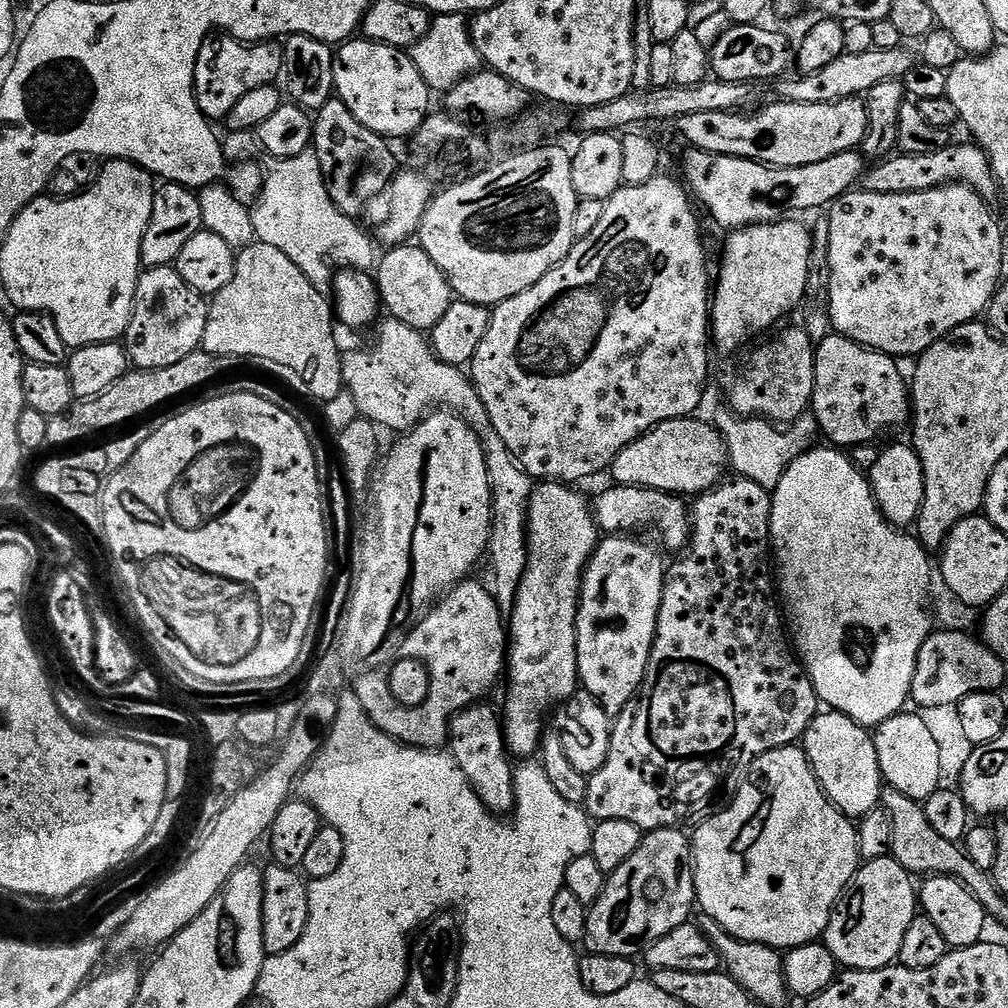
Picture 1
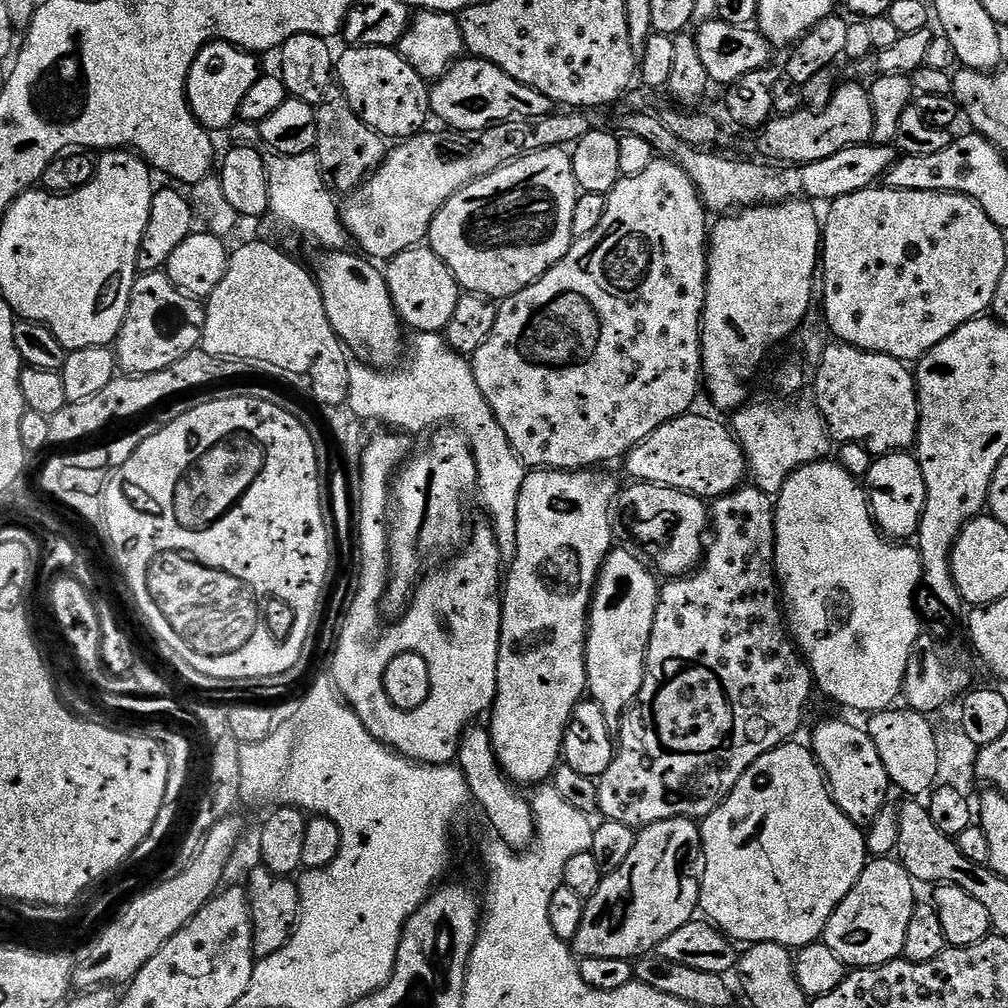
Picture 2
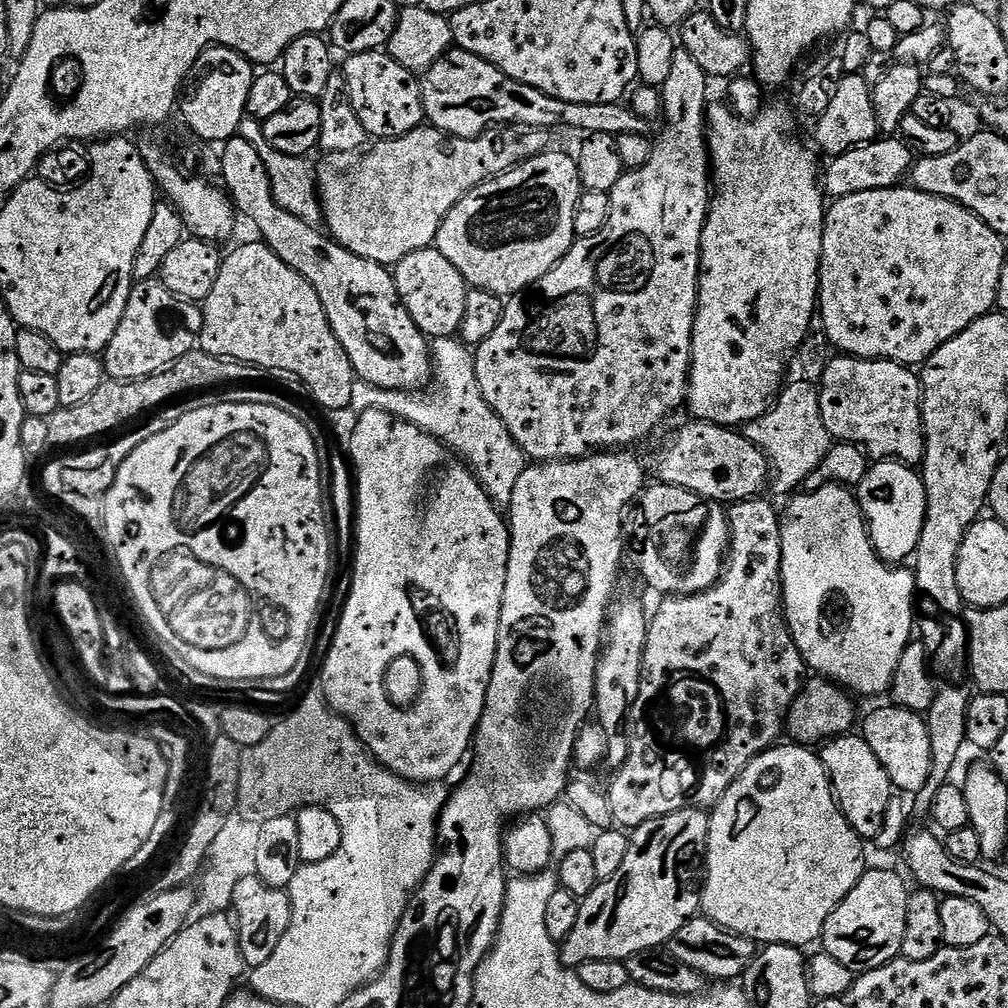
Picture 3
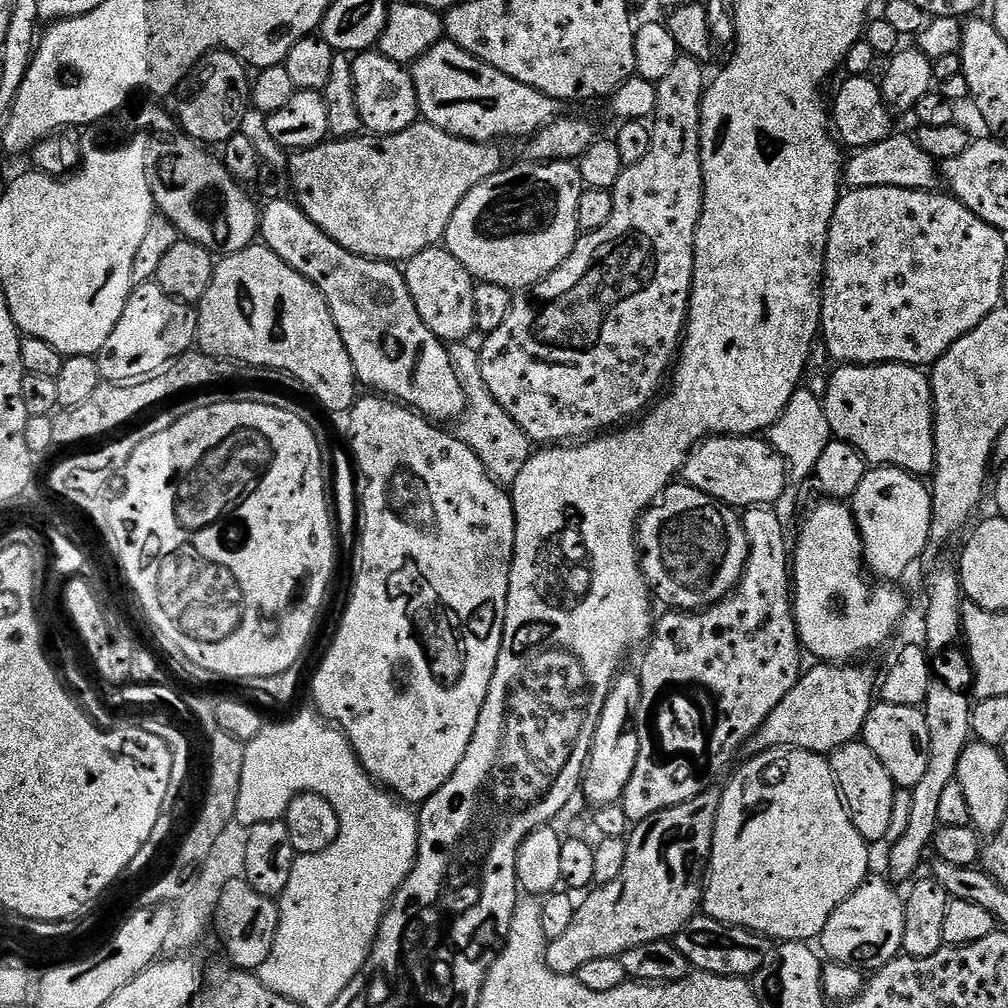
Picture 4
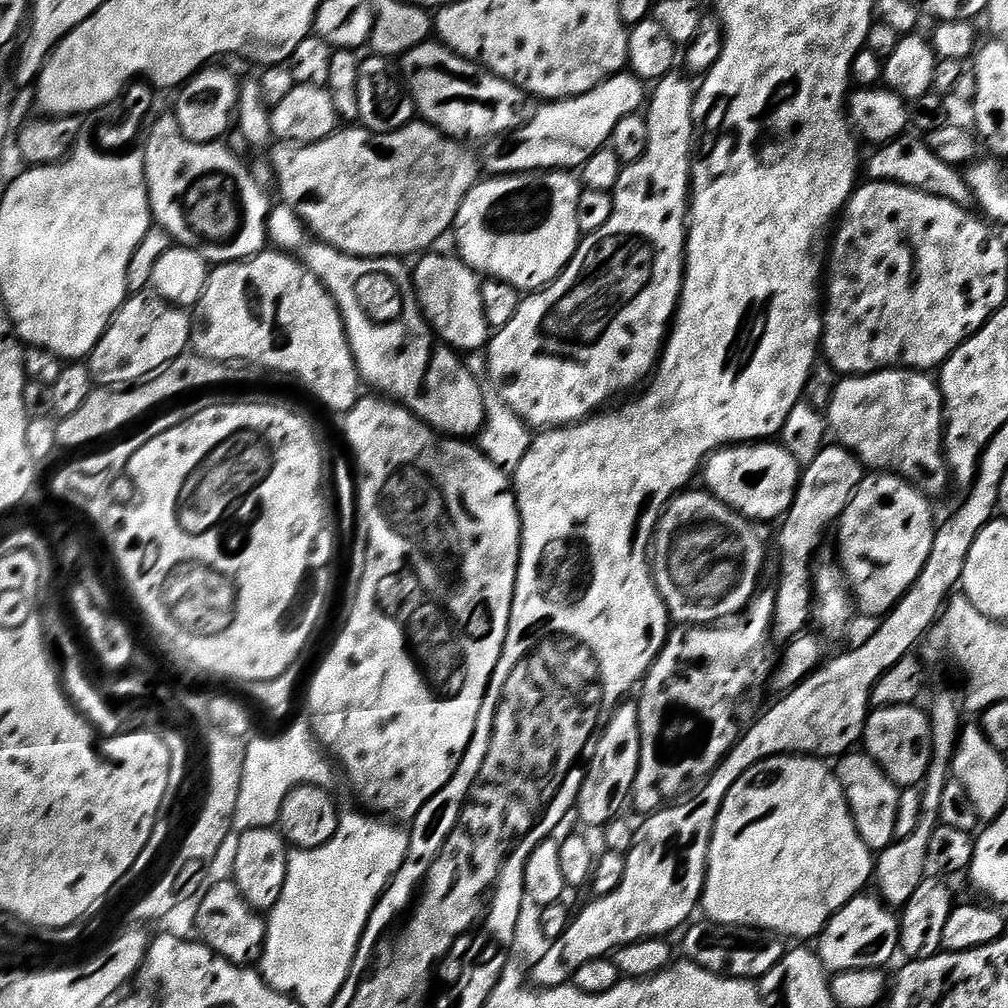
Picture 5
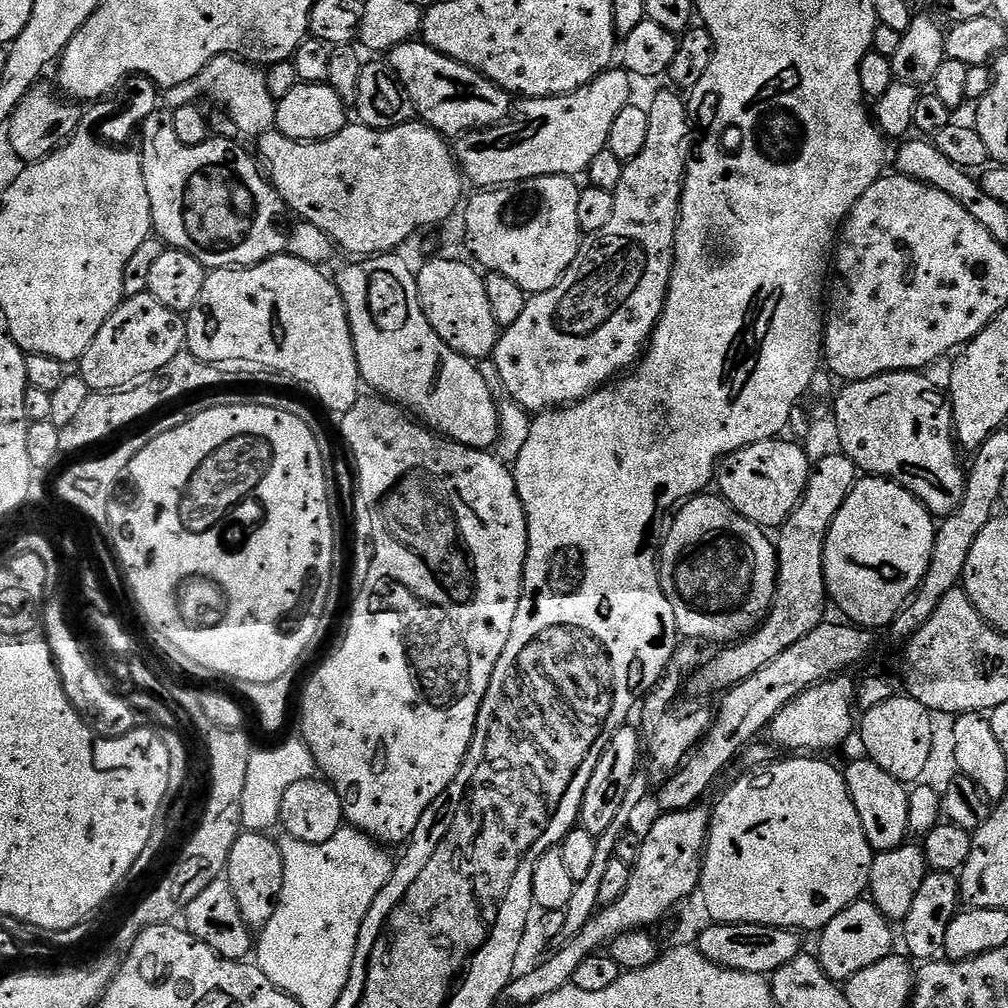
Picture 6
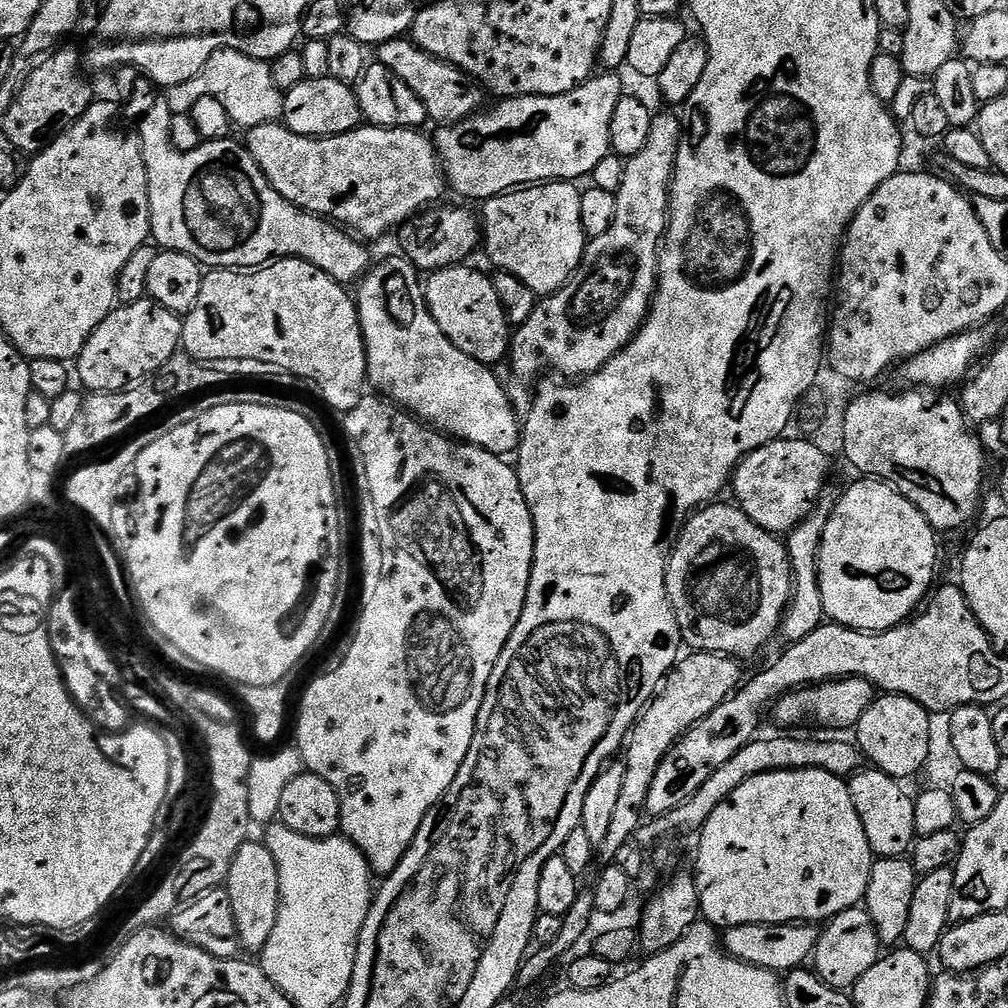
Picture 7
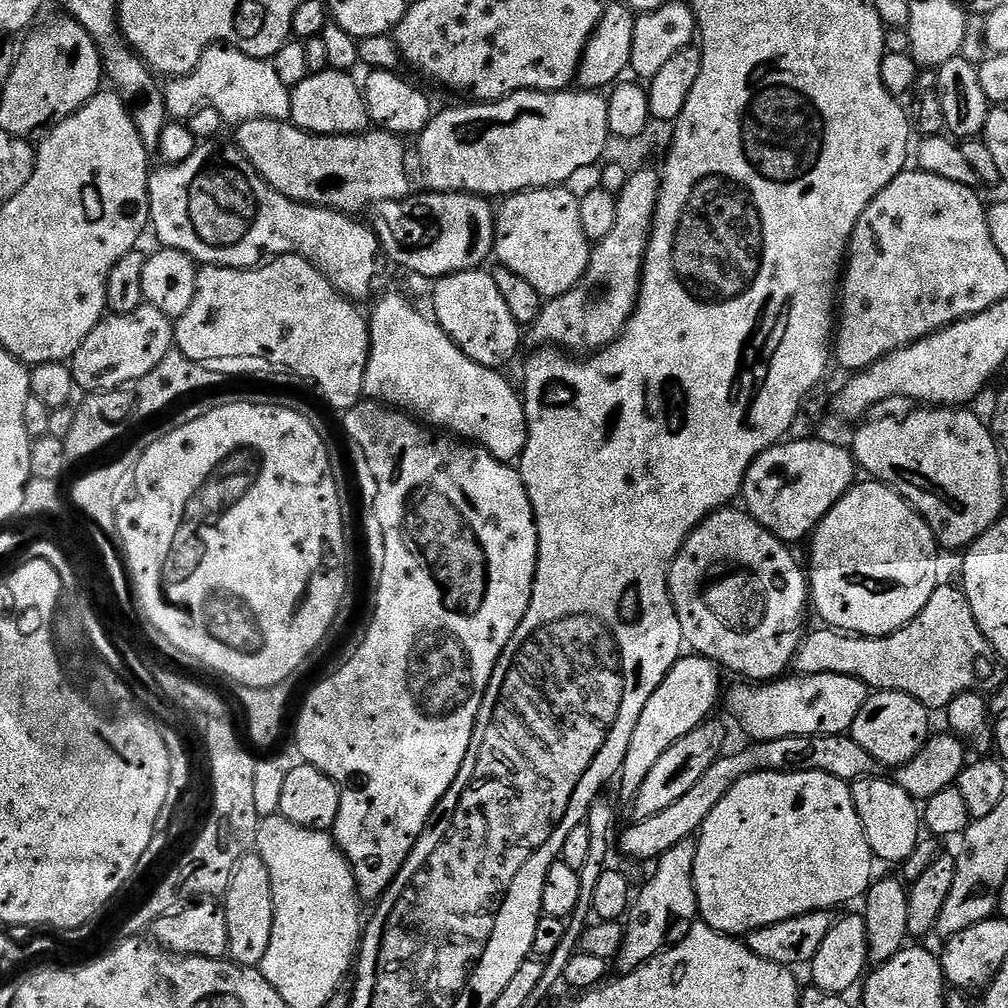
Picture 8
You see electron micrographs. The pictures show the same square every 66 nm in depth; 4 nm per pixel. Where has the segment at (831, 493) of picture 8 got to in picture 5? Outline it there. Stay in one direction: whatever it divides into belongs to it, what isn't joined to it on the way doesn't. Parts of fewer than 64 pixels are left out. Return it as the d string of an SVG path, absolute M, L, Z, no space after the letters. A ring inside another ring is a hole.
M753 442L719 448L704 462L703 487L741 516L753 521L779 521L790 510L800 485L802 464L780 442Z

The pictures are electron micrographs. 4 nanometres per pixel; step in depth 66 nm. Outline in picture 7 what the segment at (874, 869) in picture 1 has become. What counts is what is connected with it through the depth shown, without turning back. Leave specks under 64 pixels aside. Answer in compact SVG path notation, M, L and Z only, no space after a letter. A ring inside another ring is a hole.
M863 906L848 908L823 925L814 953L814 971L830 987L851 990L858 978L862 978L862 974L866 974L866 970L870 970L870 966L874 966L881 955L882 945L878 930L874 922L870 922L870 914Z

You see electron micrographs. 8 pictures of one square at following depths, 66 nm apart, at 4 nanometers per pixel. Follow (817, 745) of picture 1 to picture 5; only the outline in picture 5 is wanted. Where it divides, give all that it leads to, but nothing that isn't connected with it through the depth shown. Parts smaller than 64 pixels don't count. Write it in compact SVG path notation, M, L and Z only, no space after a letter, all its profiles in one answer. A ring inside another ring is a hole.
M853 750L835 761L834 771L840 780L846 802L850 806L850 814L854 818L854 826L858 826L858 834L862 834L862 842L874 854L879 854L895 844L896 827L898 826L898 802L901 787L895 784L878 766L873 756L863 750Z

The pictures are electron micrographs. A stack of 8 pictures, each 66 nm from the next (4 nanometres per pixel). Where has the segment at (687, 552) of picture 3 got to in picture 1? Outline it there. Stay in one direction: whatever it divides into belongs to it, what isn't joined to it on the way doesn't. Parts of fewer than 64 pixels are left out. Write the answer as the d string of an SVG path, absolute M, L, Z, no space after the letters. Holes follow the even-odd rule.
M611 486L594 500L594 515L597 529L604 534L632 534L635 528L656 524L660 540L670 551L680 554L687 549L692 539L692 517L689 505L679 495L659 492L653 488L625 488Z

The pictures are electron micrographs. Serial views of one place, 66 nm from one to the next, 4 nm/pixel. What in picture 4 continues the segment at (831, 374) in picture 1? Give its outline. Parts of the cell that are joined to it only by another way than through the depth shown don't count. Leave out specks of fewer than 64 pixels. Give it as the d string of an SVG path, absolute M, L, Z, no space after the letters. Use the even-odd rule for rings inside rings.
M846 364L837 367L823 396L826 420L833 437L857 448L872 466L900 468L911 476L931 477L936 467L932 429L932 386L927 375L910 364Z

